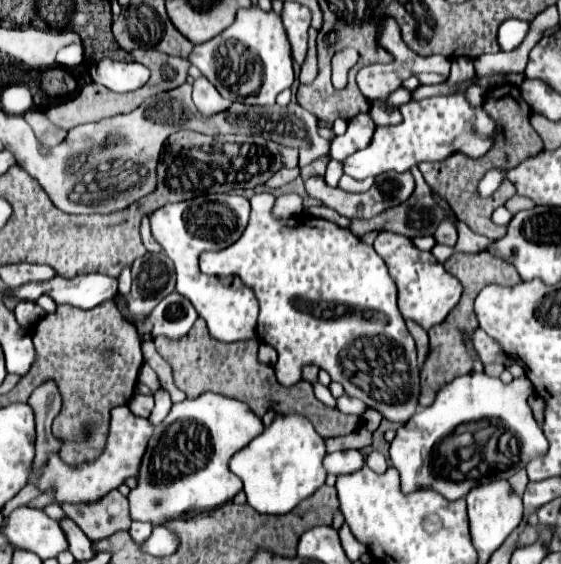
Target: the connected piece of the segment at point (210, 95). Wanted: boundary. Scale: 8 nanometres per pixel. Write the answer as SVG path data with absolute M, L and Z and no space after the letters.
M199 77L195 83L193 83L193 103L197 105L197 109L203 113L203 115L213 115L213 113L219 113L219 111L225 111L229 109L231 101L223 99L219 95L219 91L209 83L209 79L205 77Z

